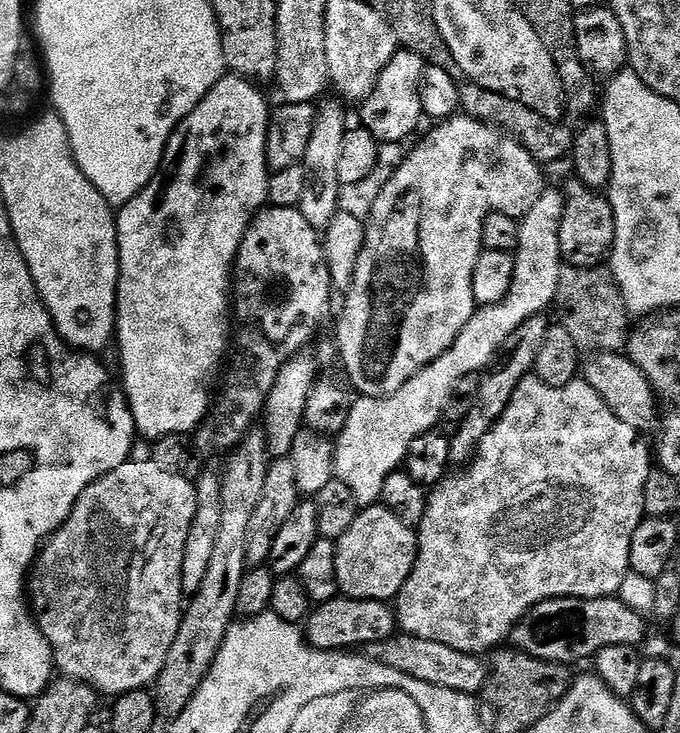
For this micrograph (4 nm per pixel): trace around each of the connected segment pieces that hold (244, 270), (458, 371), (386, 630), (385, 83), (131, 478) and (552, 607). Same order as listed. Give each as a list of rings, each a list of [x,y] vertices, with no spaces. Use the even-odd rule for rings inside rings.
[[[271,206],[265,207],[263,210],[257,212],[252,220],[252,224],[246,230],[246,234],[242,238],[242,246],[236,255],[236,263],[234,265],[234,320],[240,323],[240,337],[235,337],[234,355],[231,357],[230,363],[227,365],[228,377],[224,380],[224,389],[219,389],[218,399],[213,403],[209,413],[204,417],[200,427],[194,433],[194,448],[197,453],[200,452],[204,456],[212,456],[215,452],[224,452],[223,454],[231,453],[237,446],[242,443],[245,436],[257,427],[258,421],[264,415],[264,405],[268,403],[268,395],[274,386],[274,382],[278,378],[278,374],[282,370],[282,366],[291,360],[293,356],[303,353],[304,348],[316,336],[316,331],[324,324],[324,319],[332,312],[332,295],[334,289],[332,286],[332,279],[330,278],[330,270],[328,263],[324,261],[324,245],[322,243],[322,236],[317,229],[310,226],[310,222],[306,222],[306,218],[302,215],[299,208],[273,208]]]
[[[549,187],[523,216],[519,221],[520,233],[514,253],[514,280],[506,298],[494,306],[477,307],[450,350],[414,374],[414,378],[410,378],[402,390],[388,397],[360,396],[353,403],[348,425],[334,440],[335,479],[342,481],[351,490],[357,505],[372,506],[379,501],[386,478],[390,478],[390,474],[403,465],[414,438],[426,434],[441,423],[444,407],[459,389],[456,387],[459,386],[460,379],[483,373],[495,361],[506,338],[510,338],[510,334],[514,334],[514,330],[518,330],[526,318],[547,313],[547,308],[551,309],[555,305],[562,271],[562,225],[566,220],[566,199],[558,189]],[[388,427],[392,427],[389,432]],[[388,440],[400,445],[388,452]],[[368,444],[372,444],[369,452]]]
[[[343,594],[325,604],[315,605],[312,615],[306,621],[308,643],[333,654],[341,650],[358,650],[369,644],[389,640],[397,632],[396,609],[391,603],[382,600],[351,600]]]
[[[398,50],[382,70],[374,90],[359,105],[359,123],[366,130],[370,130],[370,134],[374,134],[374,138],[380,141],[381,145],[388,146],[406,139],[419,126],[420,120],[422,121],[424,111],[420,101],[420,83],[425,67],[426,61],[420,54]]]
[[[129,462],[118,466],[114,471],[107,472],[100,480],[96,480],[80,495],[80,501],[68,515],[66,523],[56,529],[43,545],[38,563],[34,568],[34,575],[30,580],[30,592],[31,595],[32,592],[36,595],[34,608],[39,613],[38,627],[52,646],[55,667],[59,671],[61,668],[64,671],[61,673],[67,679],[78,680],[81,684],[91,684],[99,693],[104,695],[105,692],[109,698],[147,689],[159,681],[162,668],[166,666],[170,648],[174,646],[174,640],[178,638],[186,607],[186,593],[182,586],[182,558],[186,554],[186,538],[190,534],[190,526],[194,522],[196,513],[196,486],[191,479],[188,481],[188,478],[187,475],[179,472],[158,470],[158,466],[151,462],[145,462],[145,464]]]
[[[559,596],[535,604],[512,629],[511,643],[519,651],[539,660],[572,666],[575,660],[591,661],[597,652],[611,644],[640,646],[644,640],[644,620],[641,613],[626,606],[616,596],[578,598]]]

